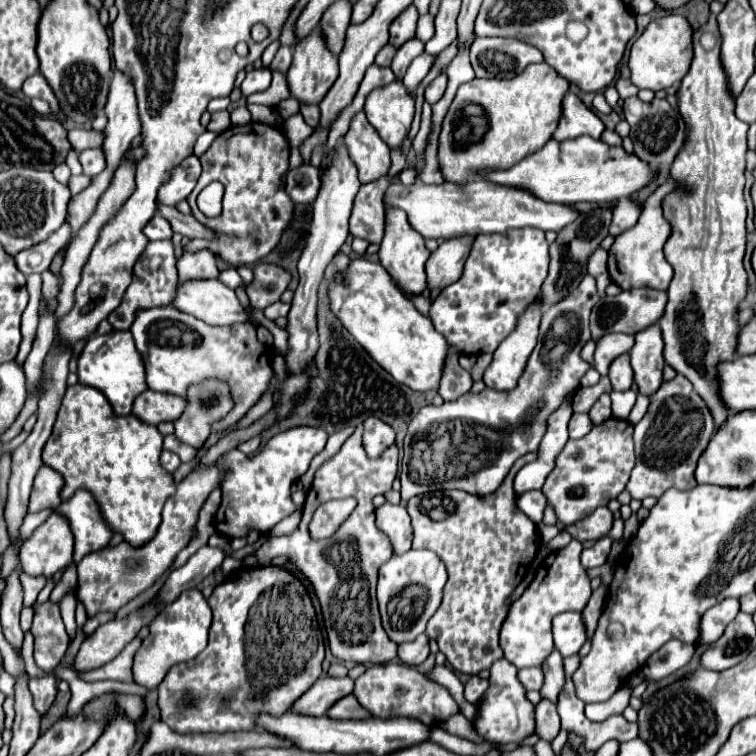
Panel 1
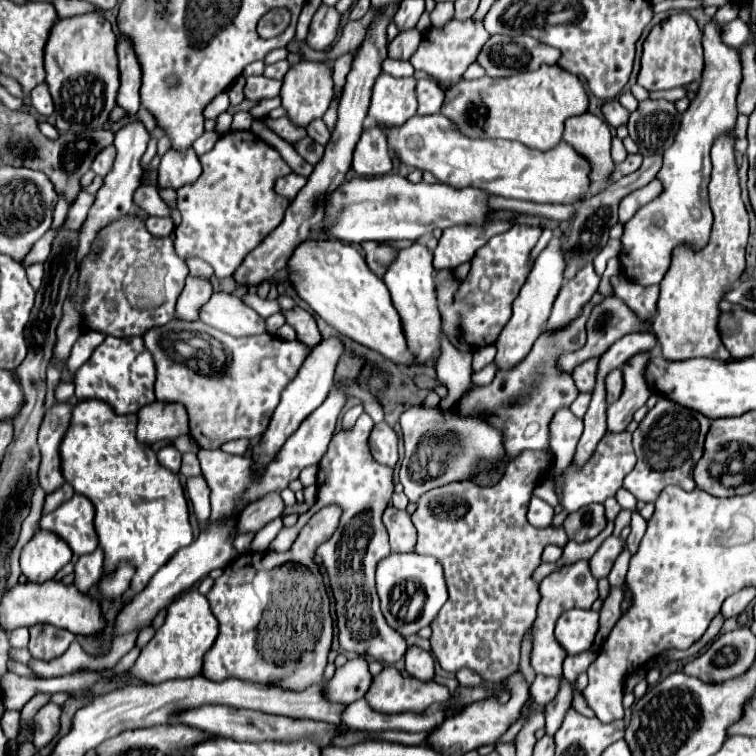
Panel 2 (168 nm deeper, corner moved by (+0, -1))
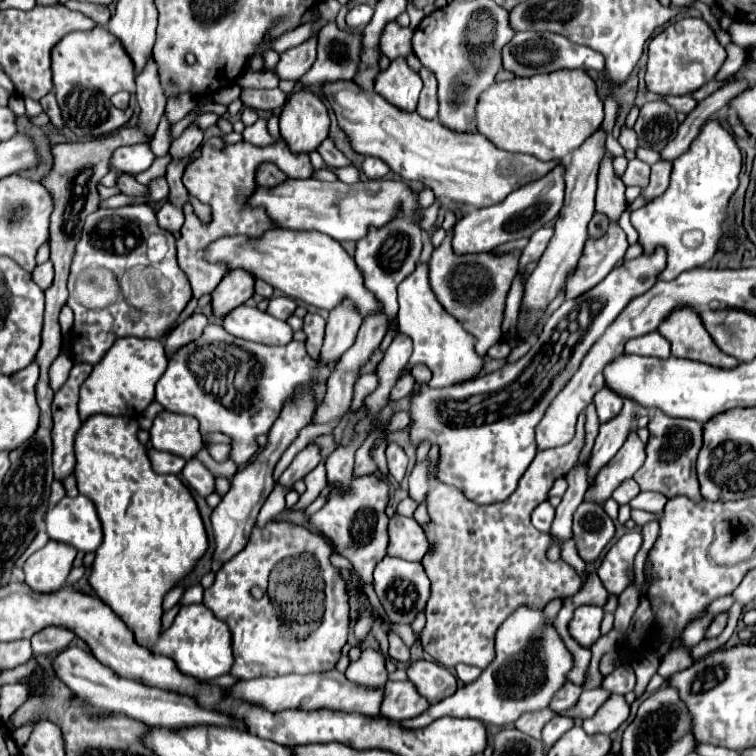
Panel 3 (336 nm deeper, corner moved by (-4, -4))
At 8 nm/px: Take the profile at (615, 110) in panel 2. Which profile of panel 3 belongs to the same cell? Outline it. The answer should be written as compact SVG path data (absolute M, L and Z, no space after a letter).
M624 124L624 126L620 128L620 138L618 138L618 142L620 142L622 148L626 148L626 150L636 150L636 132Z

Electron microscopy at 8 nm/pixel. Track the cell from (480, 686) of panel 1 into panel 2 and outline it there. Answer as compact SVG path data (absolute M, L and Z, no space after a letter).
M460 669L456 673L456 679L460 685L480 685L482 683L482 677L478 673L472 673L472 669Z

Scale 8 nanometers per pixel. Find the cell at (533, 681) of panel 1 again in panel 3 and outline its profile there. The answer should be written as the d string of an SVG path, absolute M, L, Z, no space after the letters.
M566 682L564 688L560 688L560 692L556 692L556 696L552 698L552 704L548 704L548 708L554 710L554 712L562 712L562 710L566 710L566 708L570 708L578 702L580 692L582 692L580 686Z

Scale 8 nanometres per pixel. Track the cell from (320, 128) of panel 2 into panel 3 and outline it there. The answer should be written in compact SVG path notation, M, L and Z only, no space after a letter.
M326 138L326 140L322 142L322 146L320 146L318 152L320 152L320 156L324 158L324 162L330 164L330 166L340 168L340 166L348 166L348 164L350 164L350 160L336 148L336 144L334 144L332 138Z

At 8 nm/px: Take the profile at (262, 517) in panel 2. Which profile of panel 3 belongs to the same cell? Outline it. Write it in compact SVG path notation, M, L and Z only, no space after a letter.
M306 446L300 454L296 454L296 458L292 460L292 464L286 468L286 472L278 478L276 484L280 486L286 486L288 490L292 490L294 482L298 480L304 480L304 476L308 472L312 472L320 462L320 454L318 454L318 448L316 446Z

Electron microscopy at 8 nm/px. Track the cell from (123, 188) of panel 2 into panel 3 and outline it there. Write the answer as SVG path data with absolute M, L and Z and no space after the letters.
M150 60L142 70L142 74L136 76L136 100L140 106L140 116L136 126L144 136L152 138L166 106L166 98L158 82L158 70L154 60Z

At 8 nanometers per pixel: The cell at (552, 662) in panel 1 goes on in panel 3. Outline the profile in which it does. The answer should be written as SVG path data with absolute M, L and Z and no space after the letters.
M568 716L550 720L550 722L544 726L544 730L542 730L542 742L544 742L544 746L546 746L546 748L552 748L554 742L556 742L564 732L568 732L572 726L574 726L574 718L568 718Z

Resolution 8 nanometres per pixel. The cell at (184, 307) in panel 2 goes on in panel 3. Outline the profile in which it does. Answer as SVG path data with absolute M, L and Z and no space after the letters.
M192 314L192 316L188 316L166 338L166 342L164 342L166 352L172 354L176 348L180 348L180 346L196 340L202 334L202 330L204 330L206 324L208 324L208 316L206 314Z

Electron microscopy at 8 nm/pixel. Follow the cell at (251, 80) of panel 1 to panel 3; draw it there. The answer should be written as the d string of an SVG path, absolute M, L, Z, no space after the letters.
M242 88L240 100L244 106L254 110L276 110L282 108L286 102L286 94L280 88L274 90L254 90L254 88Z

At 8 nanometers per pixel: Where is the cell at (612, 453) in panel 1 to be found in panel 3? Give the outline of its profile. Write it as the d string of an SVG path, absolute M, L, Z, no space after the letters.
M630 432L624 446L618 450L618 454L596 474L594 482L590 484L586 492L586 502L598 502L604 504L612 492L628 478L636 474L636 470L644 464L644 442L638 438L636 432Z

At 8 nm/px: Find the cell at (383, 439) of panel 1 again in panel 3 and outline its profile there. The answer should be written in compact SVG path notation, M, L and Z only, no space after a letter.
M390 442L386 448L386 458L388 458L388 470L390 470L392 478L396 482L400 482L406 474L406 466L408 466L408 458L406 458L404 450L396 442Z

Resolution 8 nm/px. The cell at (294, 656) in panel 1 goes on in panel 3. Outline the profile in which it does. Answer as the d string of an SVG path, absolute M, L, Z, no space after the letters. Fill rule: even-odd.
M270 522L266 528L254 528L246 548L216 572L214 584L204 590L204 606L226 622L232 632L232 676L244 680L264 674L314 674L328 672L336 666L340 650L348 640L350 608L346 582L330 564L330 554L332 546L322 534L292 526L290 522ZM280 562L286 562L286 576L290 574L290 578L286 578L284 594L294 594L294 598L288 600L290 608L284 606L286 628L282 628L280 610L272 604L268 594L260 600L252 596L254 586L266 592L270 572Z

